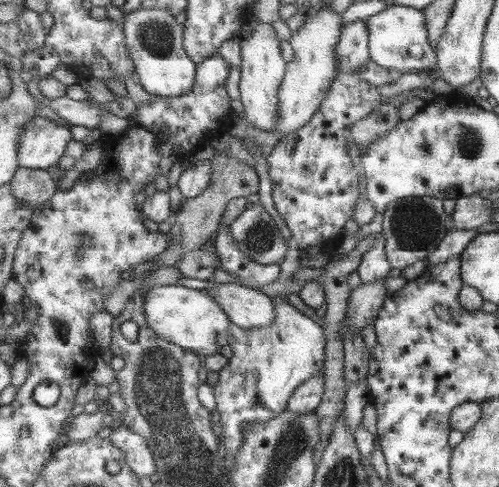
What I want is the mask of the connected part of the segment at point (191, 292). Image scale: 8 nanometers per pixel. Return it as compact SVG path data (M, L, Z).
M179 284L156 286L145 293L144 299L149 326L165 340L193 350L202 359L216 355L225 344L229 345L229 327L233 322L207 292Z

